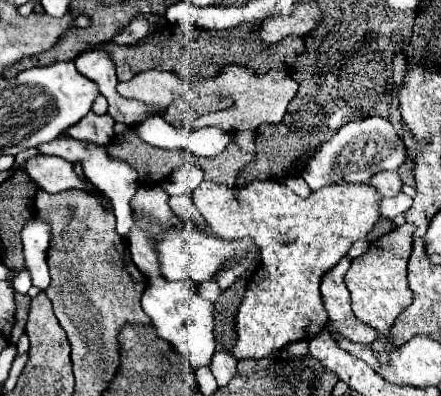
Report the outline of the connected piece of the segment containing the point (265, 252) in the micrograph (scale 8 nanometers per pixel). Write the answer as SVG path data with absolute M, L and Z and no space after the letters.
M204 180L194 192L192 192L194 204L200 210L202 218L208 222L214 232L226 240L238 240L238 238L250 238L260 248L262 254L262 266L260 270L254 270L254 276L250 276L246 294L242 298L242 304L238 308L236 316L236 346L232 348L232 356L242 358L266 358L274 350L298 342L298 340L310 340L318 332L324 330L324 322L328 320L322 294L320 294L320 282L322 276L334 268L340 258L344 258L350 250L350 246L356 240L366 240L368 232L374 228L376 220L380 218L378 204L382 196L370 188L368 184L332 184L318 192L312 192L306 200L296 196L292 190L288 190L284 184L276 180L258 180L244 188L226 188L226 184L208 182Z

